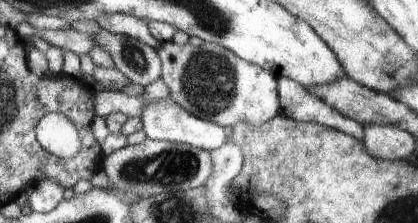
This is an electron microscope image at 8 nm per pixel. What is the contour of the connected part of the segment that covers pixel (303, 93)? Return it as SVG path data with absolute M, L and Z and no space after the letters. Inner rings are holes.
M280 76L279 79L280 103L283 106L282 114L296 121L318 123L337 129L345 134L355 136L357 140L364 137L362 124L344 117L330 105L326 105L320 97L312 95L307 88L297 81Z

